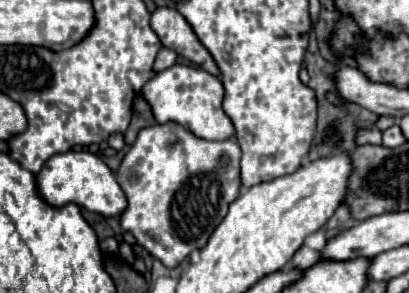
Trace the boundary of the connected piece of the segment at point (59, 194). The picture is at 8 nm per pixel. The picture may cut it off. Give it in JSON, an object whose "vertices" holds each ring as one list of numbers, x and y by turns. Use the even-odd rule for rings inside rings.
{"vertices":[[65,152,51,156,37,174,37,186,43,200,47,200,51,206,75,202,77,206,83,206,89,212,97,212,105,218,119,218,123,208,127,208,127,198,123,196,115,174,99,156,91,152]]}

